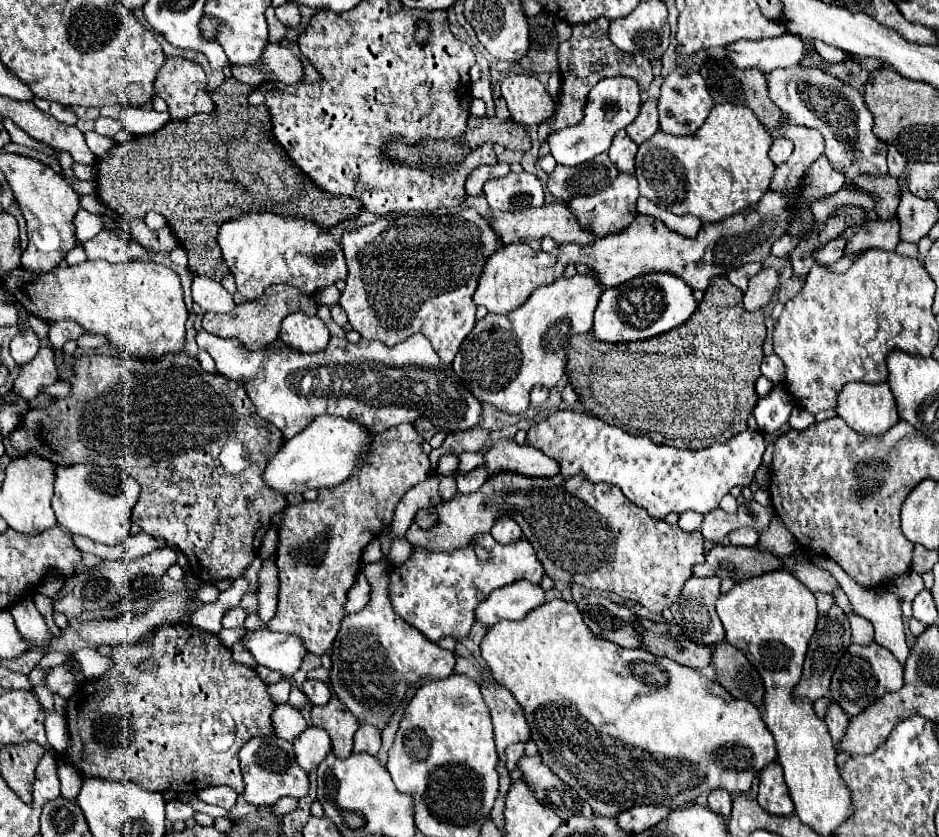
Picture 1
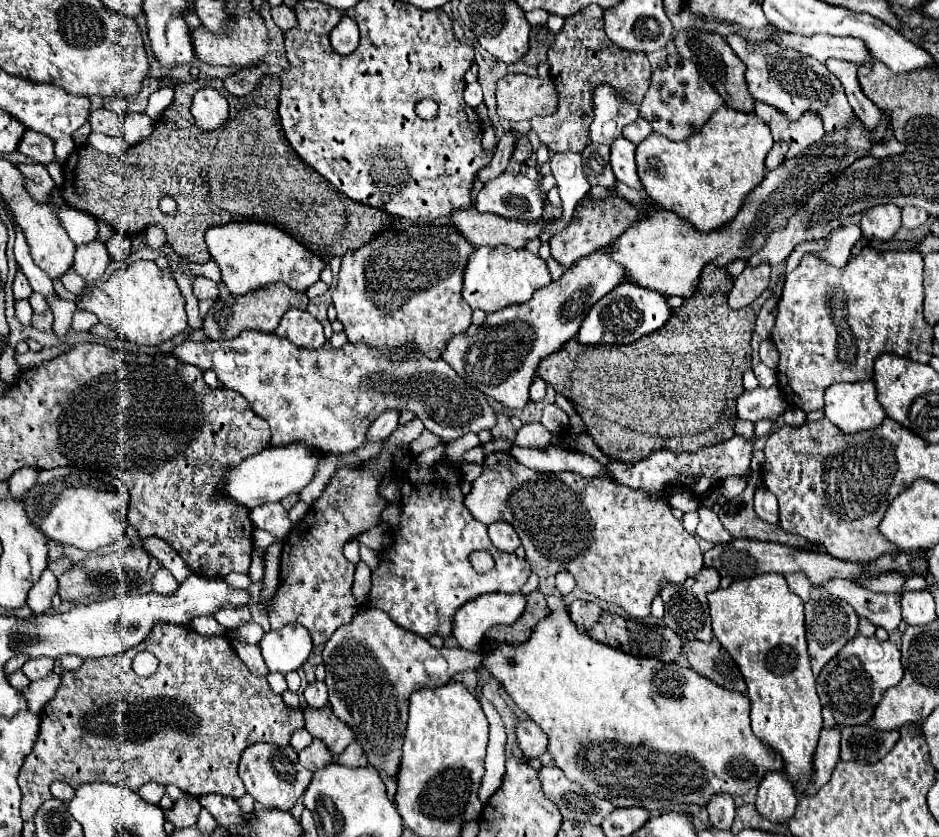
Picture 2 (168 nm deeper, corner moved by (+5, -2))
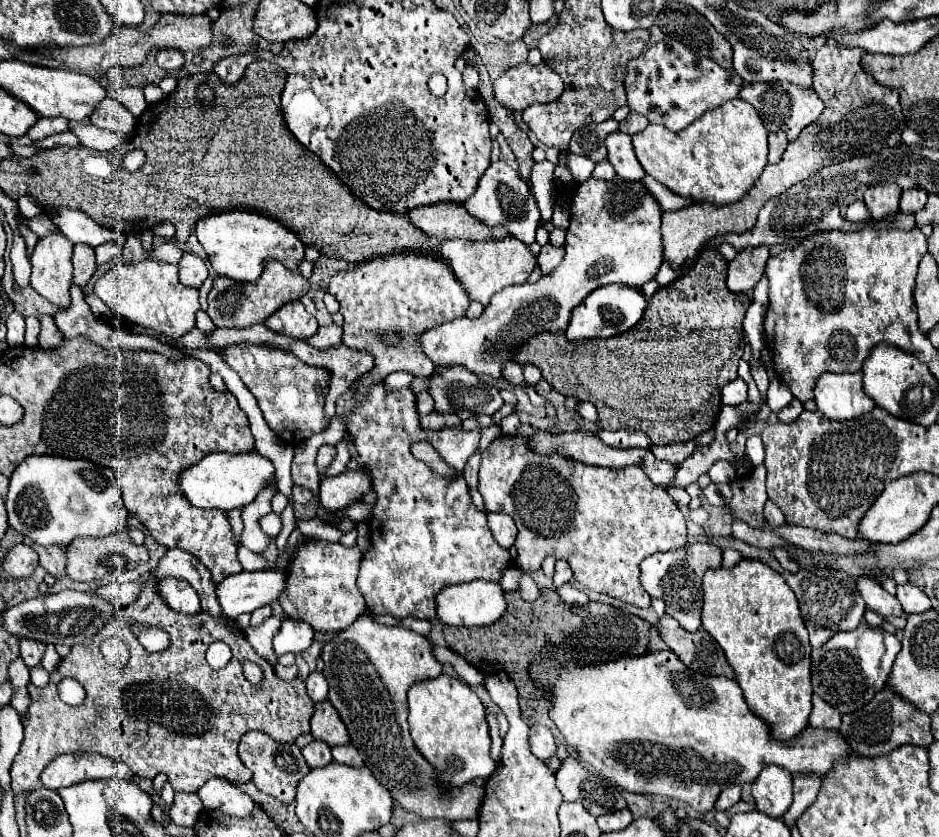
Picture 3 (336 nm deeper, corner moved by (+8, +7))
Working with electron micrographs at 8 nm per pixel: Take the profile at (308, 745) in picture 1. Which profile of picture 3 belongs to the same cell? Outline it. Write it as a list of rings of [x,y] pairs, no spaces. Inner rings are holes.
[[[314,740],[308,746],[302,748],[302,754],[308,762],[310,768],[324,768],[332,762],[332,754],[330,754],[330,746],[322,740]]]

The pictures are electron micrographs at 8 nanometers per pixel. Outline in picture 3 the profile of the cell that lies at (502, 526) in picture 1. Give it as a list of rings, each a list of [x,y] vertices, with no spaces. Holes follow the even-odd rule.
[[[500,512],[488,514],[488,528],[492,530],[496,542],[502,548],[512,548],[514,546],[514,540],[516,540],[518,530],[516,530],[514,520],[508,514],[500,514]]]

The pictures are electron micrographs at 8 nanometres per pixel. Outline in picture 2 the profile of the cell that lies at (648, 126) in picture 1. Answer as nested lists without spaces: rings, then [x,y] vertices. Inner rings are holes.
[[[639,117],[635,123],[631,123],[631,125],[627,125],[627,127],[623,129],[623,137],[637,145],[637,143],[641,143],[651,131],[653,131],[653,129],[651,129],[651,123],[647,123],[643,117]]]

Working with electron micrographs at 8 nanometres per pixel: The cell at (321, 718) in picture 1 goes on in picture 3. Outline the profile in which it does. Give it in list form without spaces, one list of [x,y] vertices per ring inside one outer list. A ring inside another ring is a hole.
[[[328,700],[316,704],[316,710],[310,718],[310,728],[310,734],[316,740],[324,740],[328,746],[346,744],[350,740],[346,726],[342,724],[340,716],[336,714],[336,708]]]

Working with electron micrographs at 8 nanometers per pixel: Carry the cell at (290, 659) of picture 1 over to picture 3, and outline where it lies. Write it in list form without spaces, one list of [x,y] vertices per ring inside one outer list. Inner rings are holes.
[[[284,620],[278,636],[274,638],[274,652],[286,654],[286,652],[304,652],[314,640],[314,630],[302,620]]]

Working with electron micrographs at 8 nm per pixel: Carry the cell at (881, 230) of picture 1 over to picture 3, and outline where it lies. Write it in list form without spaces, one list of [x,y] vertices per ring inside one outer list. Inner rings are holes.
[[[880,184],[880,186],[870,186],[864,192],[864,202],[872,214],[874,220],[882,220],[888,214],[898,212],[900,204],[900,186],[896,184]]]

